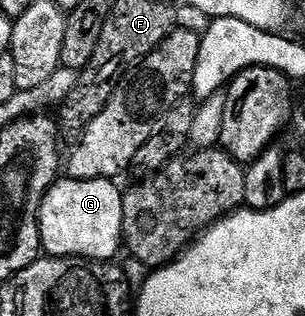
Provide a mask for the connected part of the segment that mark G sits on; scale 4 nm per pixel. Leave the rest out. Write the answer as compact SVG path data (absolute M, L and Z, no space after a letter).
M57 178L46 193L44 204L40 206L40 241L43 250L52 257L75 257L93 261L112 261L122 251L123 197L125 192L116 181L106 179Z

